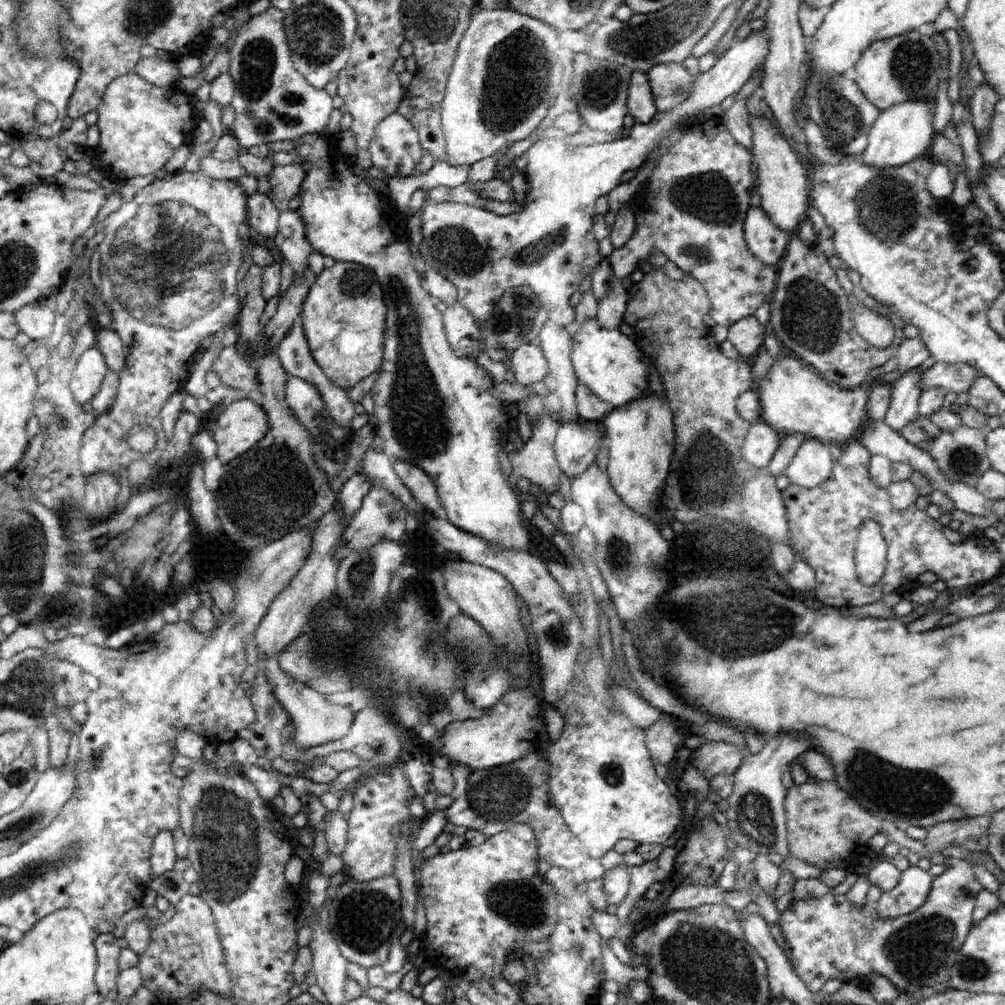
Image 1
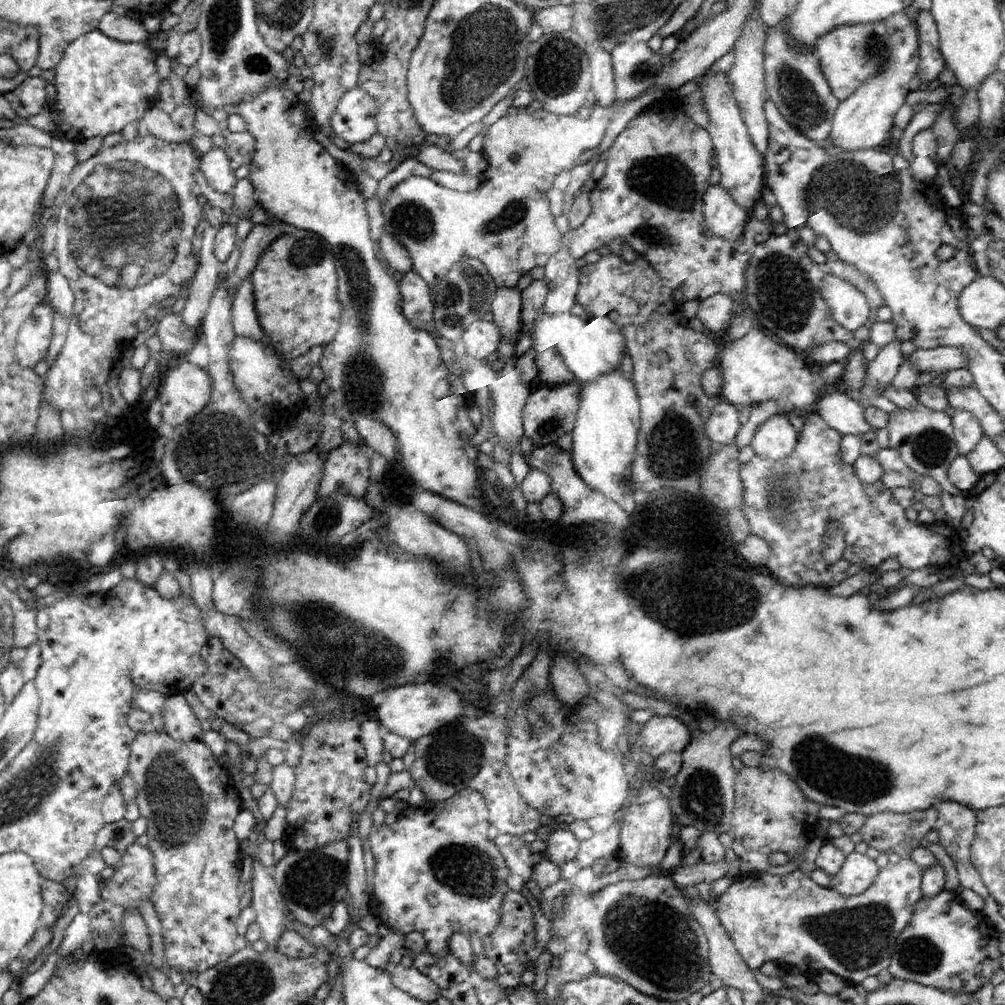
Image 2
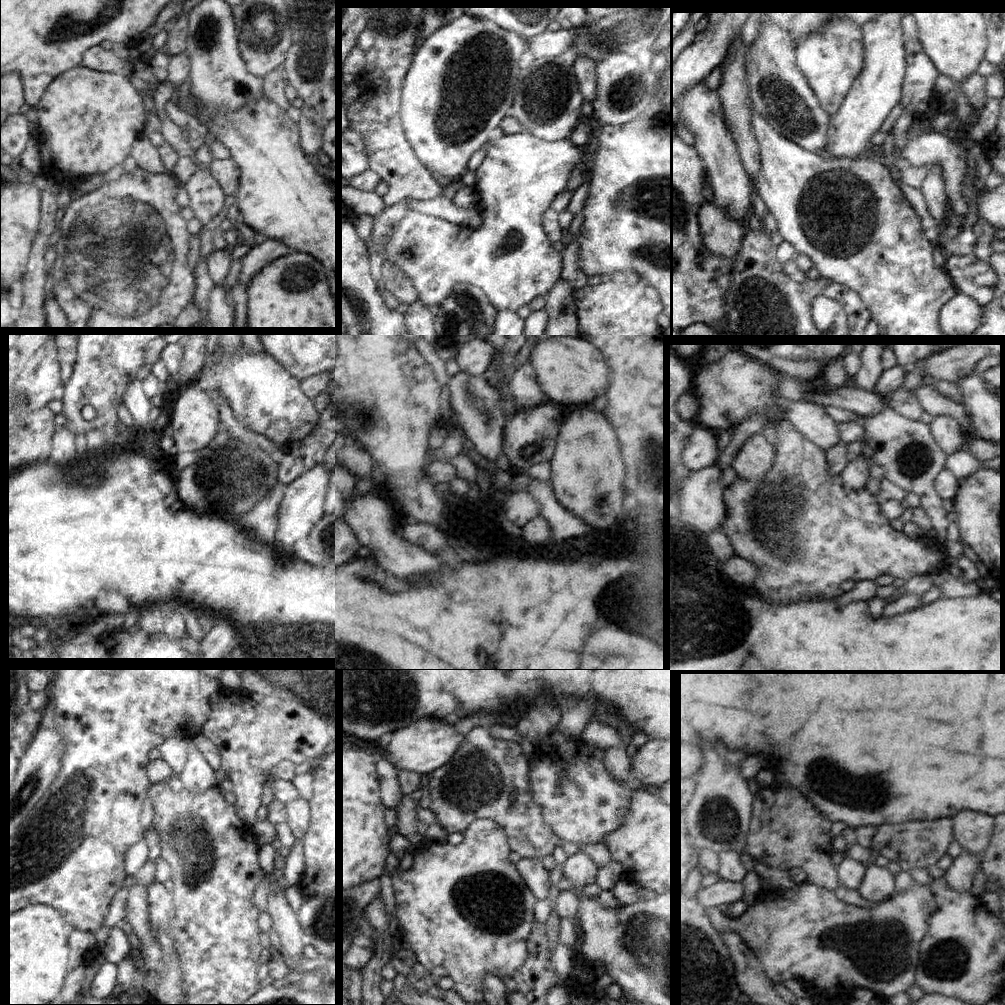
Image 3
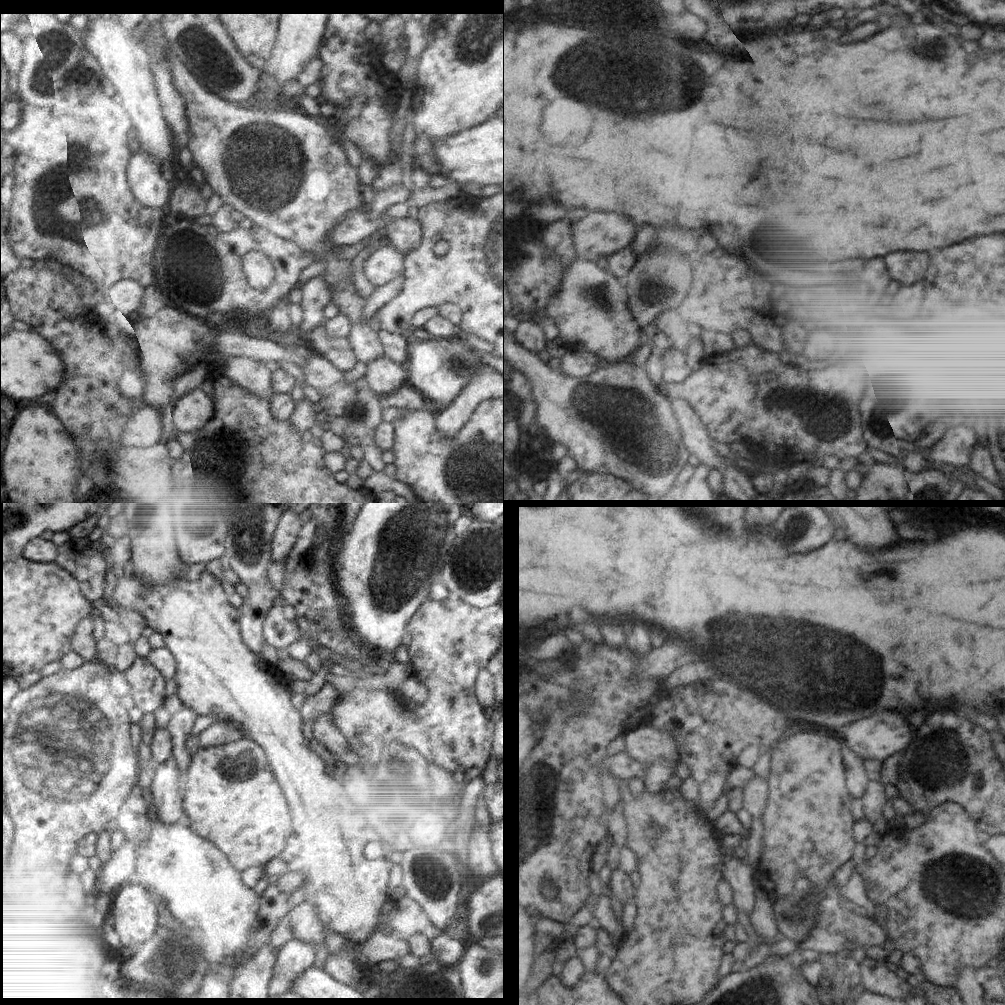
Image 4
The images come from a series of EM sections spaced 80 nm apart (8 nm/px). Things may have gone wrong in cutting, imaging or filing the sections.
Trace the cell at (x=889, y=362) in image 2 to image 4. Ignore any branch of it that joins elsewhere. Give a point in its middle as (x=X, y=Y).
(x=316, y=293)

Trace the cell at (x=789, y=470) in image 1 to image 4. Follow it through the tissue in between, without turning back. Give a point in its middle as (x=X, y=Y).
(x=195, y=409)

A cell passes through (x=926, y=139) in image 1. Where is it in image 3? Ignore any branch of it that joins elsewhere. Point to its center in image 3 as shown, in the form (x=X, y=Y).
(x=878, y=88)

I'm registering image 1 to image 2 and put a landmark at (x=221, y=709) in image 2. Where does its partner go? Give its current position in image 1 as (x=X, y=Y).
(x=270, y=753)

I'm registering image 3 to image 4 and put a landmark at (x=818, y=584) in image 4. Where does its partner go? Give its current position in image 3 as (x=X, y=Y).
(x=345, y=596)

